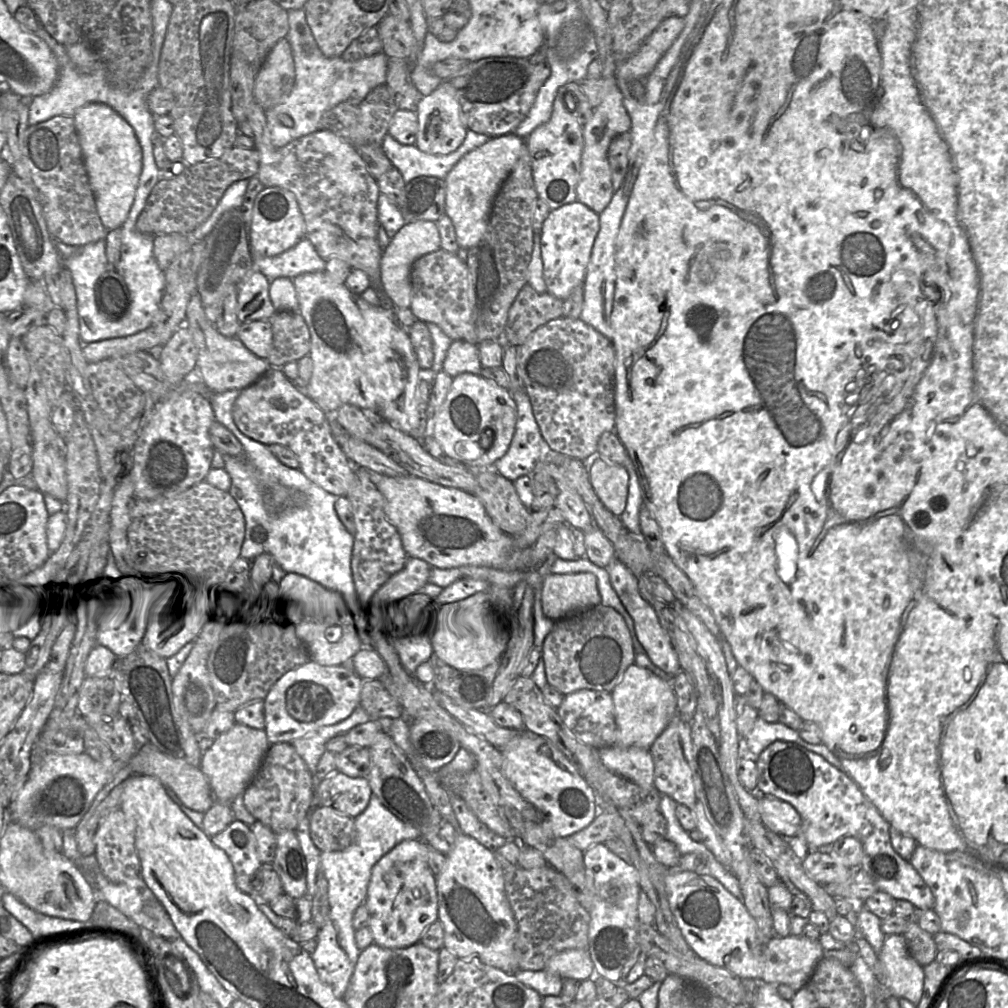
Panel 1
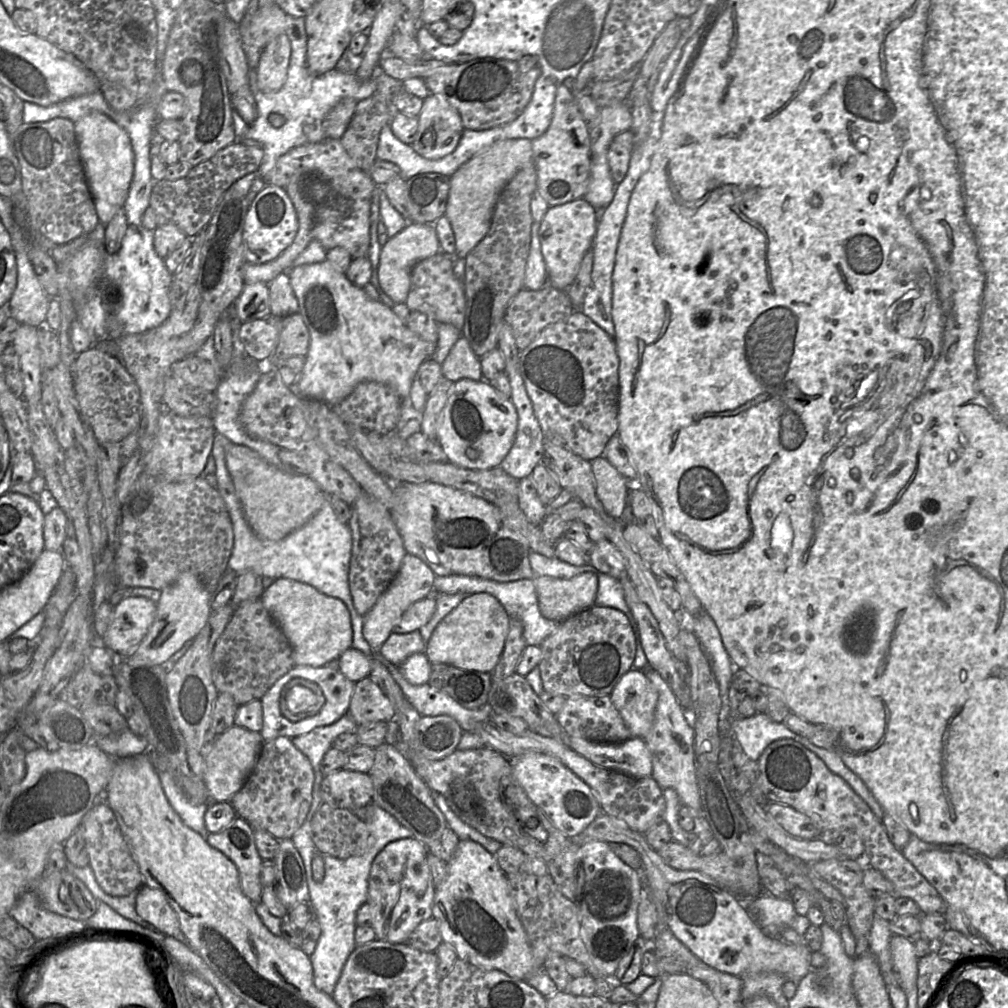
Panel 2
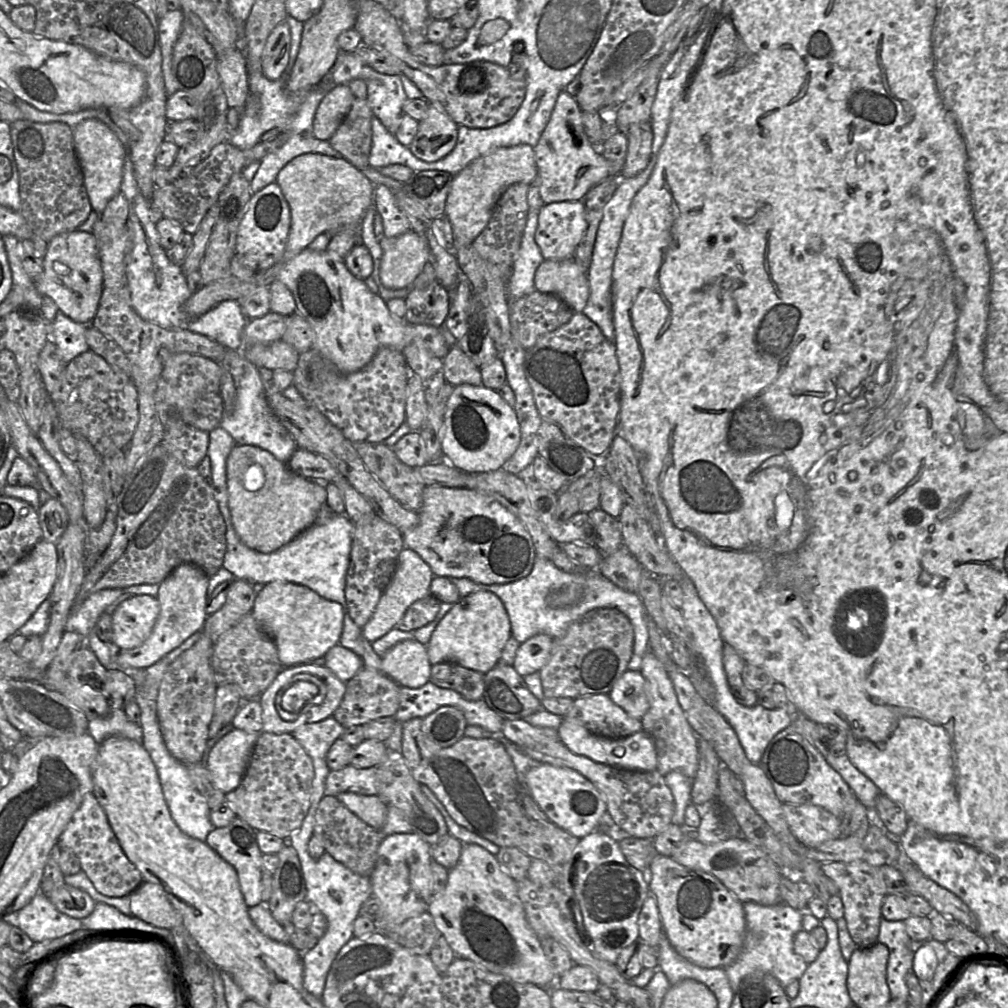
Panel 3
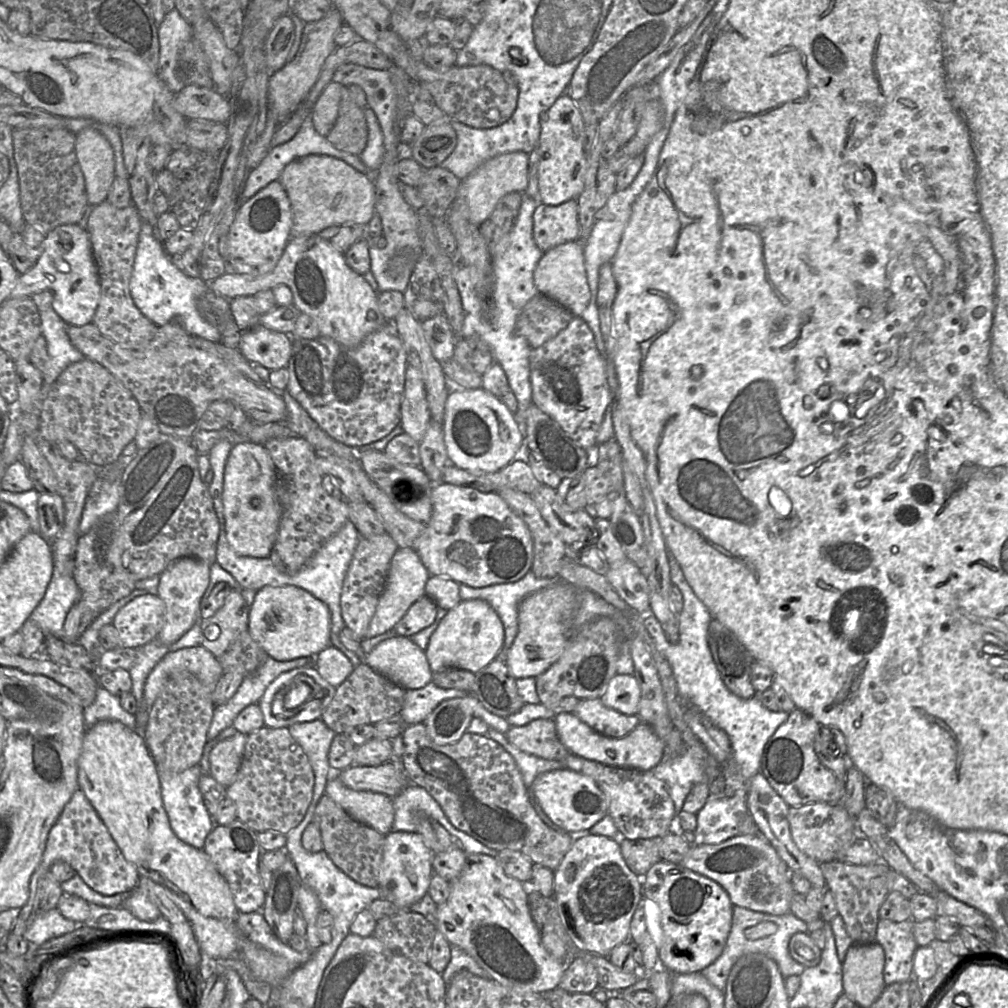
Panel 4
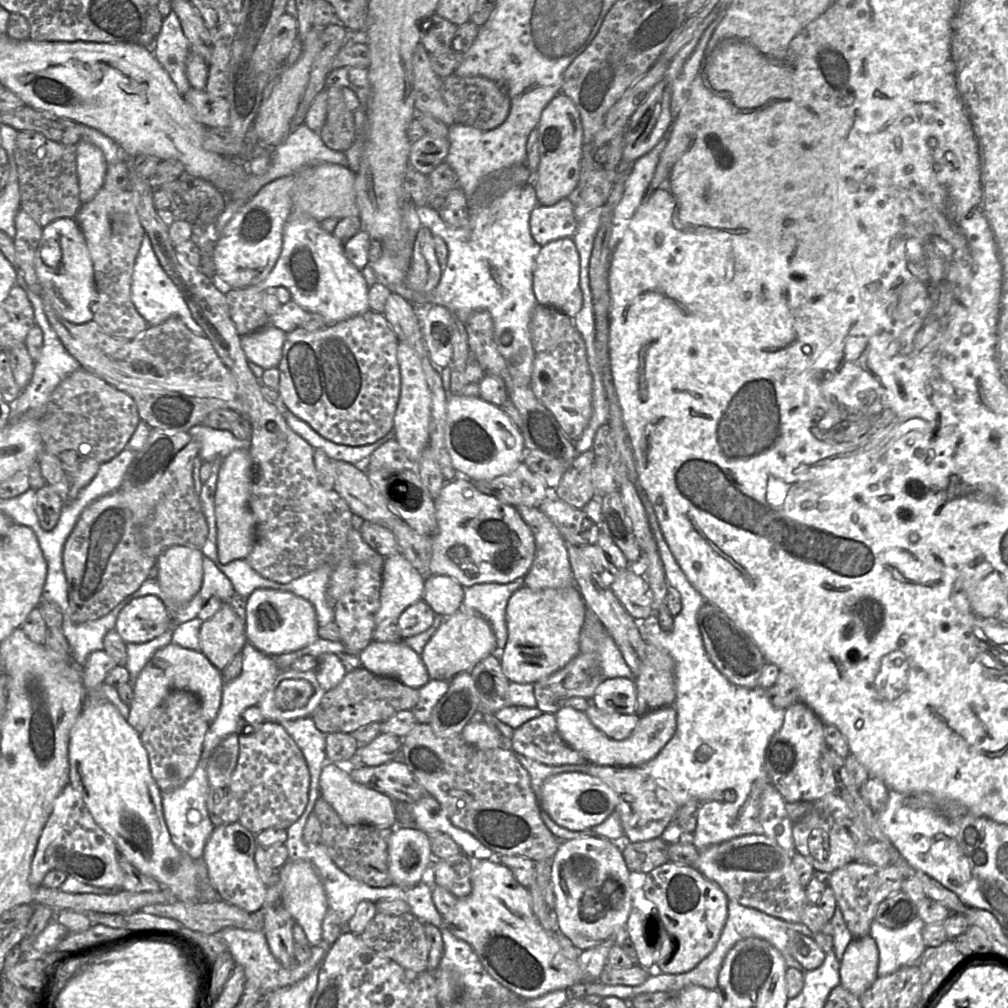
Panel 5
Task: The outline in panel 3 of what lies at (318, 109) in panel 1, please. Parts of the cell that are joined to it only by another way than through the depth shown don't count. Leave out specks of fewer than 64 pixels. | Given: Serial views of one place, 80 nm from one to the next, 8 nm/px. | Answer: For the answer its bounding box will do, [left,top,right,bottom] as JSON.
[229,15,341,193]

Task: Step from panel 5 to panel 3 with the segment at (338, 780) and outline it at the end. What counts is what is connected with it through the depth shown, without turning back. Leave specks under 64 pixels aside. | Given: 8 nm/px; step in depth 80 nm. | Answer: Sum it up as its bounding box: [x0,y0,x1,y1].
[336,792,388,831]

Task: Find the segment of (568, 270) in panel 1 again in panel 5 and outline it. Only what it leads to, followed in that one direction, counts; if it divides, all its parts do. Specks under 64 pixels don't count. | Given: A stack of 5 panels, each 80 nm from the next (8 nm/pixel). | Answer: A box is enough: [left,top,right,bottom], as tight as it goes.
[530,198,577,246]

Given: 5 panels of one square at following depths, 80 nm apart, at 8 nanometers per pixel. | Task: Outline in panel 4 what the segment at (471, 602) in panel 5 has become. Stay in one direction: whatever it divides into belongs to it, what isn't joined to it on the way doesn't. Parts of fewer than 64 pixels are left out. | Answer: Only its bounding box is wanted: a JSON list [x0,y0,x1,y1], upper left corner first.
[459,570,565,646]

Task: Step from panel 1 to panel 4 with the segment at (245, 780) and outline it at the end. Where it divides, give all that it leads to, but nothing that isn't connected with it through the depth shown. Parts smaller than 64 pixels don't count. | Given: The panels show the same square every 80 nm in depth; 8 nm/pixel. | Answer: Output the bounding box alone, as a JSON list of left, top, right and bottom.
[210,733,247,787]

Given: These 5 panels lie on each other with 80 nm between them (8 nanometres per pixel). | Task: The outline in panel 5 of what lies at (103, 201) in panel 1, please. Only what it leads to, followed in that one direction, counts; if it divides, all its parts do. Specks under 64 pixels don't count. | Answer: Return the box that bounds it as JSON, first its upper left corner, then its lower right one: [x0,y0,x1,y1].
[77,141,108,203]

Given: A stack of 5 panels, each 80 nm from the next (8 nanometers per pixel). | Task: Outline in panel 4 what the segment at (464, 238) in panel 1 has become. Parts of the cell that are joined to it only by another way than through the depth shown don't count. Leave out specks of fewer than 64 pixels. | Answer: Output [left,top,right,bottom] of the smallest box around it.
[457,151,529,226]

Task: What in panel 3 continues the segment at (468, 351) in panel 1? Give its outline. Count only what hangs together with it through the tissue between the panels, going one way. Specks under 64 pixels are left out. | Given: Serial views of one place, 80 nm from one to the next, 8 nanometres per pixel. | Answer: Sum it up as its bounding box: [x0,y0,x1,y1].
[443,344,482,386]

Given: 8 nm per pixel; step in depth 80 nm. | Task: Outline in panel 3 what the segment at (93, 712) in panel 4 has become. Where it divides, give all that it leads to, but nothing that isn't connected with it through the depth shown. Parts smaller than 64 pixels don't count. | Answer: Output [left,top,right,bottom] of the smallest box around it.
[88,707,143,745]

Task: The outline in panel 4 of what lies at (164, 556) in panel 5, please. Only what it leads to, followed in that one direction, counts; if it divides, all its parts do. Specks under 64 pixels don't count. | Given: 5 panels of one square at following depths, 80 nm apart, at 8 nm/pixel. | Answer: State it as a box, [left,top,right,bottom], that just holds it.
[156,557,210,646]

